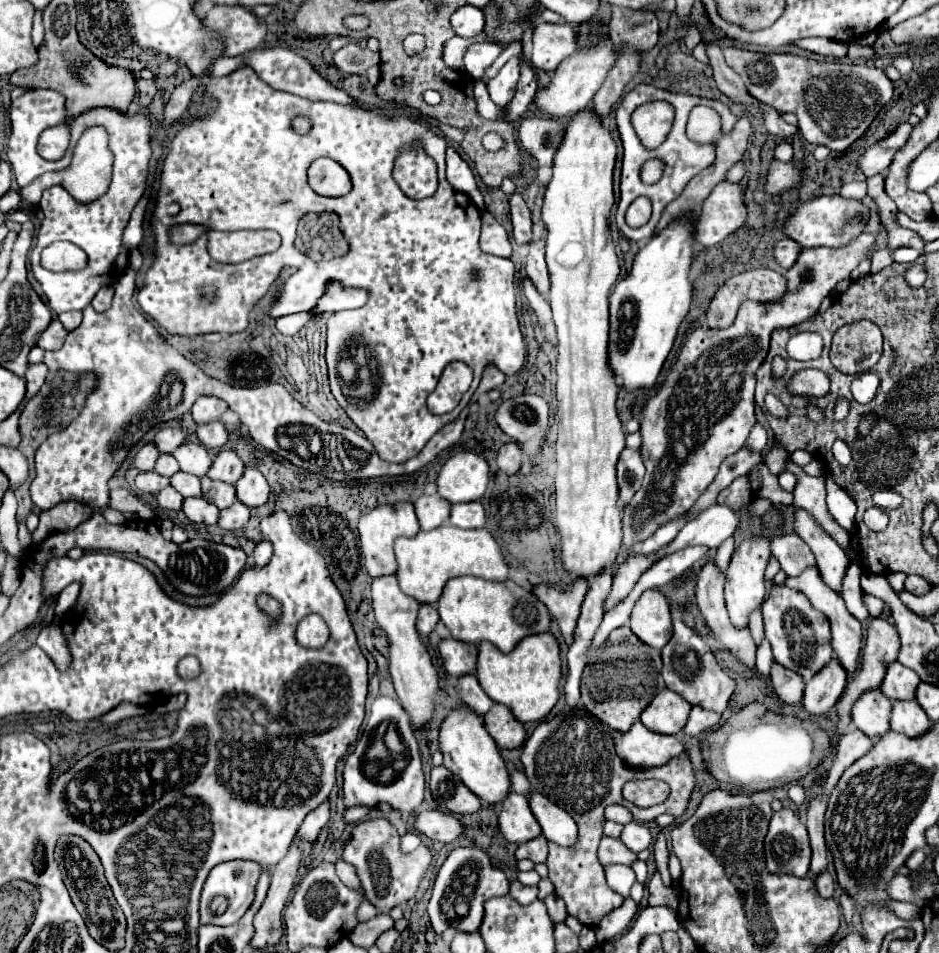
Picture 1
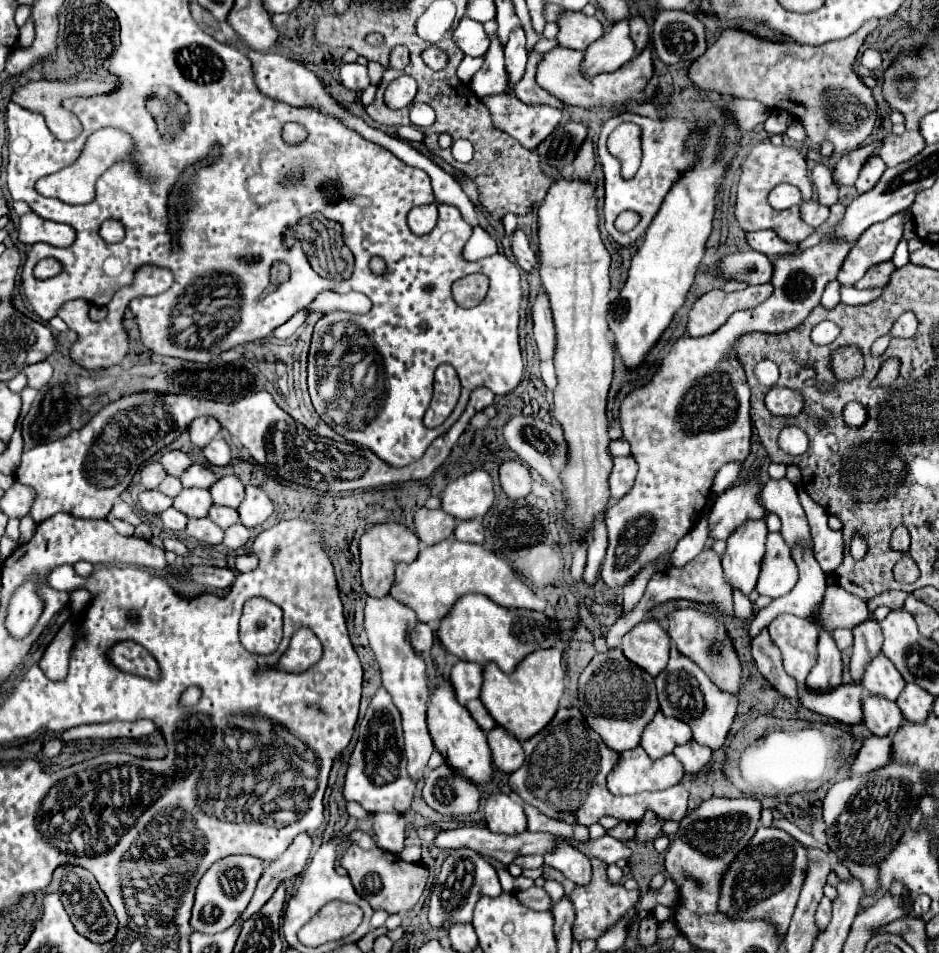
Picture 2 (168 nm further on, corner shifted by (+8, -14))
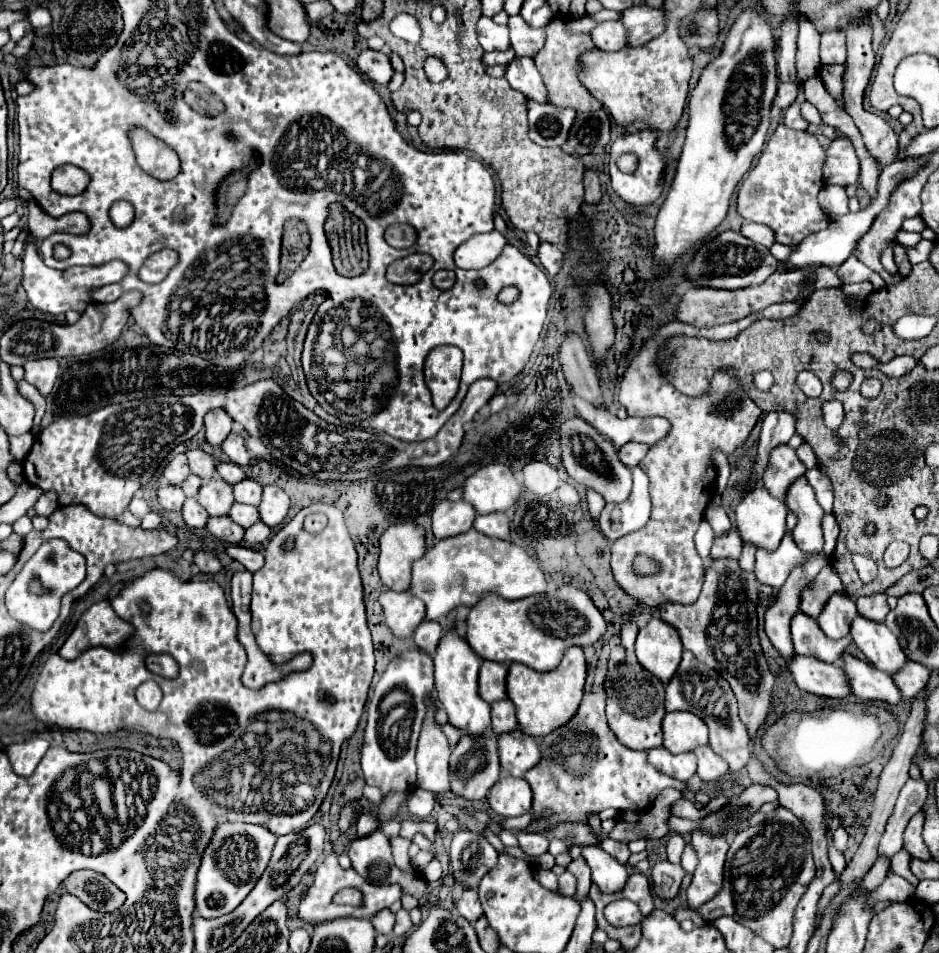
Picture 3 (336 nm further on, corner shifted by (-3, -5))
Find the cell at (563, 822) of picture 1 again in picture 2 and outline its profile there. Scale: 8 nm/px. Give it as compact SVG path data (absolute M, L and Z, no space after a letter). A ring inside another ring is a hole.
M559 844L553 854L545 854L545 866L561 870L569 880L579 886L587 886L591 882L591 860L581 856L571 844Z

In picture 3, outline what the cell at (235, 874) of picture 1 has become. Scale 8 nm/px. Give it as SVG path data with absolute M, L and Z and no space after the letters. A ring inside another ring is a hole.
M224 823L216 829L210 845L204 851L204 859L198 871L196 881L196 911L204 919L222 917L232 913L246 895L254 889L256 881L262 877L272 849L276 843L276 835L272 835L262 825L248 825L248 823Z

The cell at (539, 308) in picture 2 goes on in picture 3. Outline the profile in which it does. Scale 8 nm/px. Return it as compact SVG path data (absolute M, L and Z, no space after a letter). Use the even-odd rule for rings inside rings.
M568 331L564 335L564 341L558 349L558 363L564 371L566 381L582 399L590 403L600 401L602 391L598 383L598 373L592 367L592 359L586 353L584 343L576 333Z

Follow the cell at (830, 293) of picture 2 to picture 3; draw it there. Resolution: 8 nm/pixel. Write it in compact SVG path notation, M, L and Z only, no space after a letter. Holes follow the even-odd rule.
M850 255L850 259L836 269L836 273L840 275L842 285L860 283L860 281L872 281L874 289L882 289L886 285L880 275L876 275L874 271L868 271L868 267L864 267L864 263L860 263L858 259L854 259L854 255Z

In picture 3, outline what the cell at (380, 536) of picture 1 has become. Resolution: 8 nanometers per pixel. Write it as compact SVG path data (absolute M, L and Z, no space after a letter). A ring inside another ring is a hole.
M414 523L390 525L380 535L378 573L382 583L392 591L406 591L410 587L412 561L426 551L424 529Z

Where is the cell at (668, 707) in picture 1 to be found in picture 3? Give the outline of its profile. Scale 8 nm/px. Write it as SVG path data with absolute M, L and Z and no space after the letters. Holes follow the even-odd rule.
M666 713L662 721L664 747L670 753L686 753L708 743L706 723L692 713Z

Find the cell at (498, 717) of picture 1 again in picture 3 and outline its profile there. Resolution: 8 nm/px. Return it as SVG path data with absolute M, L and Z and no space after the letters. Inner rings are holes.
M516 729L498 735L498 755L504 771L512 777L522 777L540 761L540 747L534 737L528 737Z

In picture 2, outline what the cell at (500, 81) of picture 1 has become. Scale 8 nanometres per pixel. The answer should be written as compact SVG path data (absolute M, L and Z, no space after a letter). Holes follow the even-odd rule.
M521 26L513 28L509 34L509 42L505 44L505 66L509 68L509 82L515 86L525 74L527 64L527 48L525 48L525 32Z

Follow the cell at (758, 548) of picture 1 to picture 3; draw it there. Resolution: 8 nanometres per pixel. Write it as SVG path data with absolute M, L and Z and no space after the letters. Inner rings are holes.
M756 487L736 509L736 529L744 543L772 551L786 533L786 513L788 507L782 501L772 497L764 487Z

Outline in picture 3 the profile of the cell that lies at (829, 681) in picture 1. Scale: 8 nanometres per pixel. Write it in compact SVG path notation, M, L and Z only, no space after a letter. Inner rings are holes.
M834 595L820 613L818 625L828 639L842 639L848 635L848 627L856 615L856 603L850 597Z

